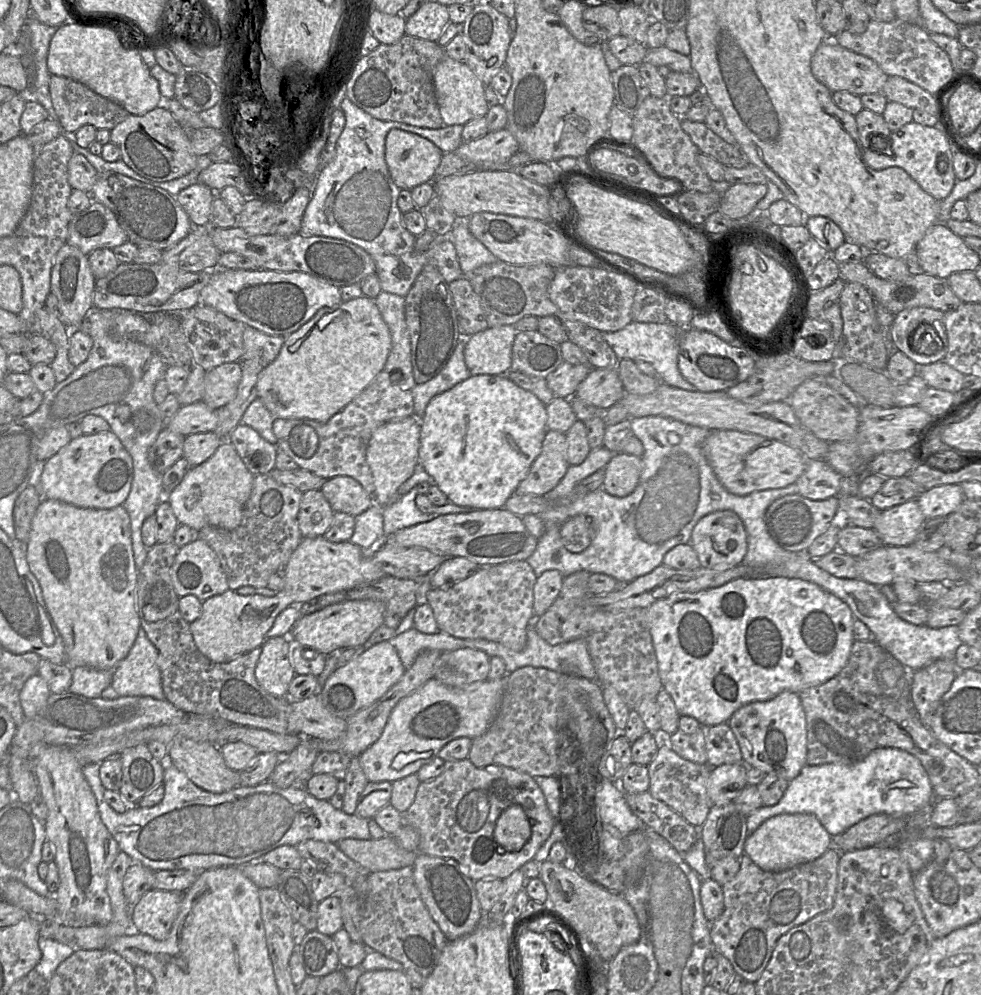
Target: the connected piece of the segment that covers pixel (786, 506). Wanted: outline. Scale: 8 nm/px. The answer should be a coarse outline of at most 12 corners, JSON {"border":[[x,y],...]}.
{"border":[[797,493],[765,513],[769,534],[790,552],[806,552],[839,520],[838,496]]}

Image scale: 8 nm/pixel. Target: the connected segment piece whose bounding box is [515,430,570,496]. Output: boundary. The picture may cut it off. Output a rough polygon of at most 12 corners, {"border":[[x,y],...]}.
{"border":[[547,430],[515,493],[543,496],[569,466],[566,433]]}

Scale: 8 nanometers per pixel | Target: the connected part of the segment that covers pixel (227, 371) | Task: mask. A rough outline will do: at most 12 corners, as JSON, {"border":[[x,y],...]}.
{"border":[[240,362],[207,370],[202,401],[212,410],[235,398]]}

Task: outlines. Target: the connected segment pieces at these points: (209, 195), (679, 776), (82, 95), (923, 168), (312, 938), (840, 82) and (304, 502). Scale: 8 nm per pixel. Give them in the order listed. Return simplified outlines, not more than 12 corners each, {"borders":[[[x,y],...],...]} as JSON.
{"borders":[[[197,183],[176,199],[193,227],[210,226],[215,191]],[[665,737],[648,765],[649,792],[701,827],[711,766]],[[66,77],[50,95],[66,132],[111,131],[130,113]],[[912,121],[863,151],[874,170],[900,167],[945,199],[958,181],[938,126]],[[310,931],[296,947],[308,976],[340,967],[331,936]],[[832,40],[811,59],[832,93],[882,93],[878,64]],[[321,490],[304,492],[302,537],[323,536],[334,513]]]}

